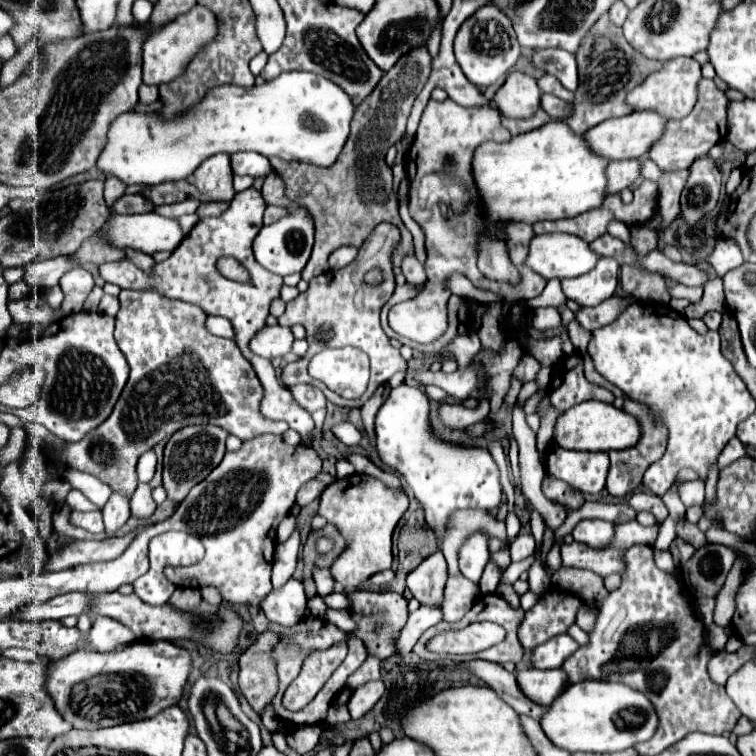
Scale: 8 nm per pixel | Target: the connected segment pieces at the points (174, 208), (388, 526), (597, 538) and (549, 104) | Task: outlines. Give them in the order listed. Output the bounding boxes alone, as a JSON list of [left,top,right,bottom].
[[154,199,200,219],[318,475,408,589],[574,519,614,547],[540,93,572,119]]

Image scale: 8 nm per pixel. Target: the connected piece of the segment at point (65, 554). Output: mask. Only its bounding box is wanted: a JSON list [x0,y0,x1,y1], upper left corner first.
[44,531,138,571]

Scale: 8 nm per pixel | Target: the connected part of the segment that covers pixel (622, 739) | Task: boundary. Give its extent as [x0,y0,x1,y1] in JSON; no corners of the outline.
[540,681,658,753]

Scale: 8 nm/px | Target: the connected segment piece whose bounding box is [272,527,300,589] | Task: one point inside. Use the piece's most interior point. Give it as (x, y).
(286, 556)

